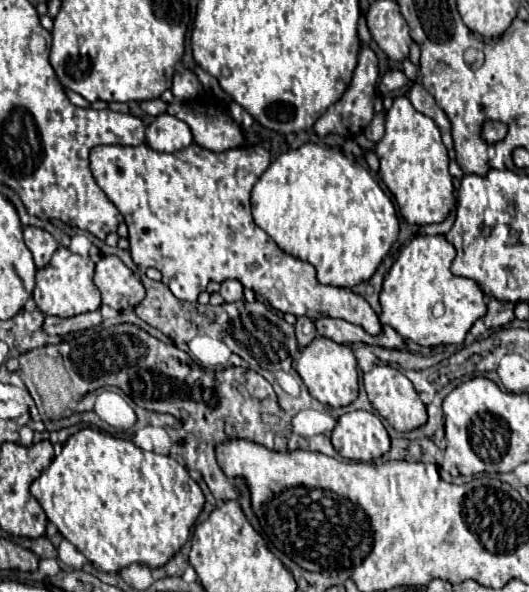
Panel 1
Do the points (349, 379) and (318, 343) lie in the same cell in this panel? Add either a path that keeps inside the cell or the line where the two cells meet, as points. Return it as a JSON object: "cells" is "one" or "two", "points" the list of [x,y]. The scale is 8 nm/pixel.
{"cells":"one","points":[[333,361]]}

